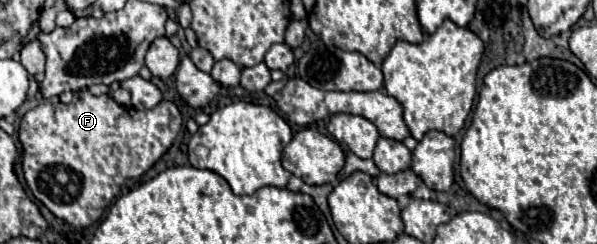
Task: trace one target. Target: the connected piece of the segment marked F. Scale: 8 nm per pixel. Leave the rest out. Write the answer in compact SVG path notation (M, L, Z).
M82 89L82 91L76 91L74 93L74 99L72 103L64 105L64 103L40 103L38 107L30 109L24 117L22 117L22 123L20 123L20 129L18 129L18 137L20 137L20 143L24 147L24 153L22 153L22 169L24 169L24 177L26 177L26 183L32 191L32 195L42 201L56 217L68 221L70 225L76 225L76 227L88 227L92 225L94 221L98 221L102 218L102 213L106 207L110 207L116 199L116 195L120 193L120 187L124 185L126 179L134 179L134 177L142 177L172 145L172 141L176 139L178 131L180 131L180 125L182 125L182 115L178 111L178 107L174 103L168 103L168 101L162 101L160 105L156 105L154 109L148 109L148 111L136 111L134 107L122 107L118 105L110 95L90 95L88 89Z

